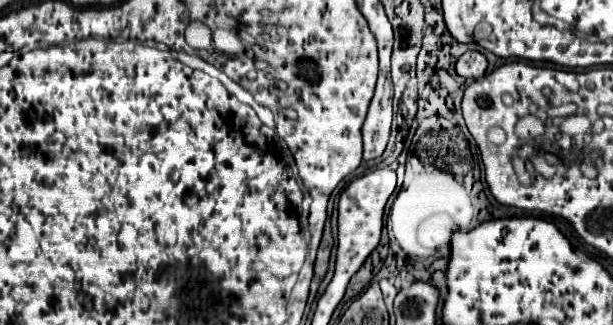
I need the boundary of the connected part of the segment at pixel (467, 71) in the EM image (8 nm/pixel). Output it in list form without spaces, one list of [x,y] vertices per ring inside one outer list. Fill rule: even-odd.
[[[467,51],[457,61],[457,75],[465,79],[481,79],[487,71],[487,59],[479,51]]]

